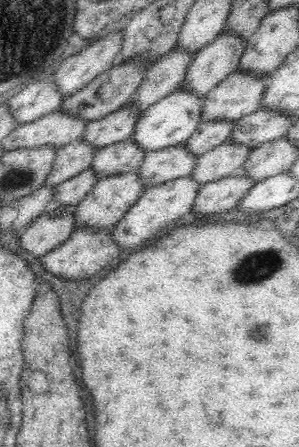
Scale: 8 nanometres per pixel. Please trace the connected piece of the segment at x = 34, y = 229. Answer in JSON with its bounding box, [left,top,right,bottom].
[18,205,76,258]

